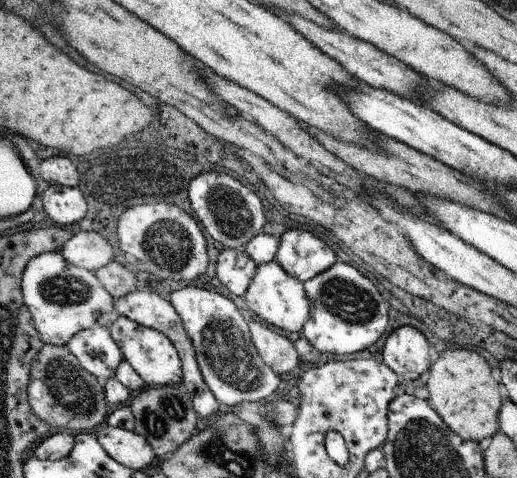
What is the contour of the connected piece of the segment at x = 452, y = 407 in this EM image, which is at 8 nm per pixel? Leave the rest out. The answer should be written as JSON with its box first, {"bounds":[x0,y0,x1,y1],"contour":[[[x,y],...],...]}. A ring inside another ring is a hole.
{"bounds":[426,346,501,443],"contour":[[[447,346],[445,352],[440,352],[439,360],[430,367],[426,386],[430,395],[428,404],[443,423],[463,441],[479,443],[496,434],[501,408],[499,384],[491,376],[487,360],[477,352],[458,346]]]}

